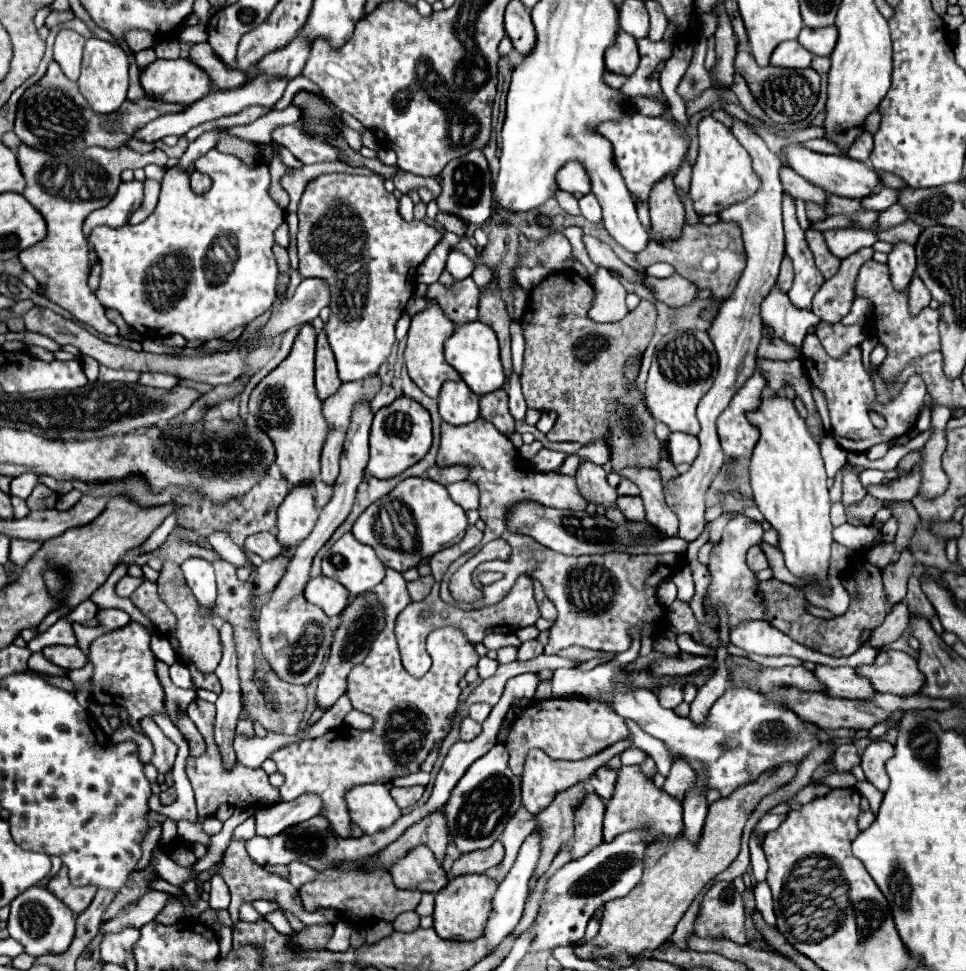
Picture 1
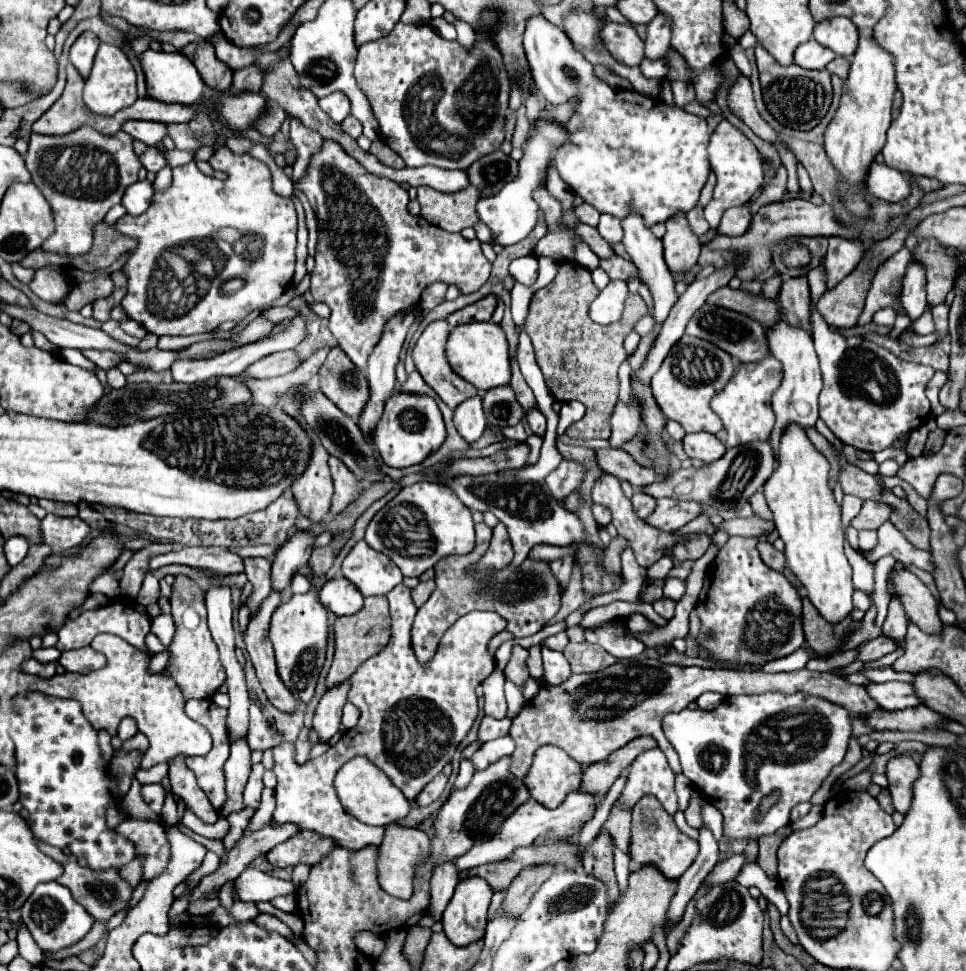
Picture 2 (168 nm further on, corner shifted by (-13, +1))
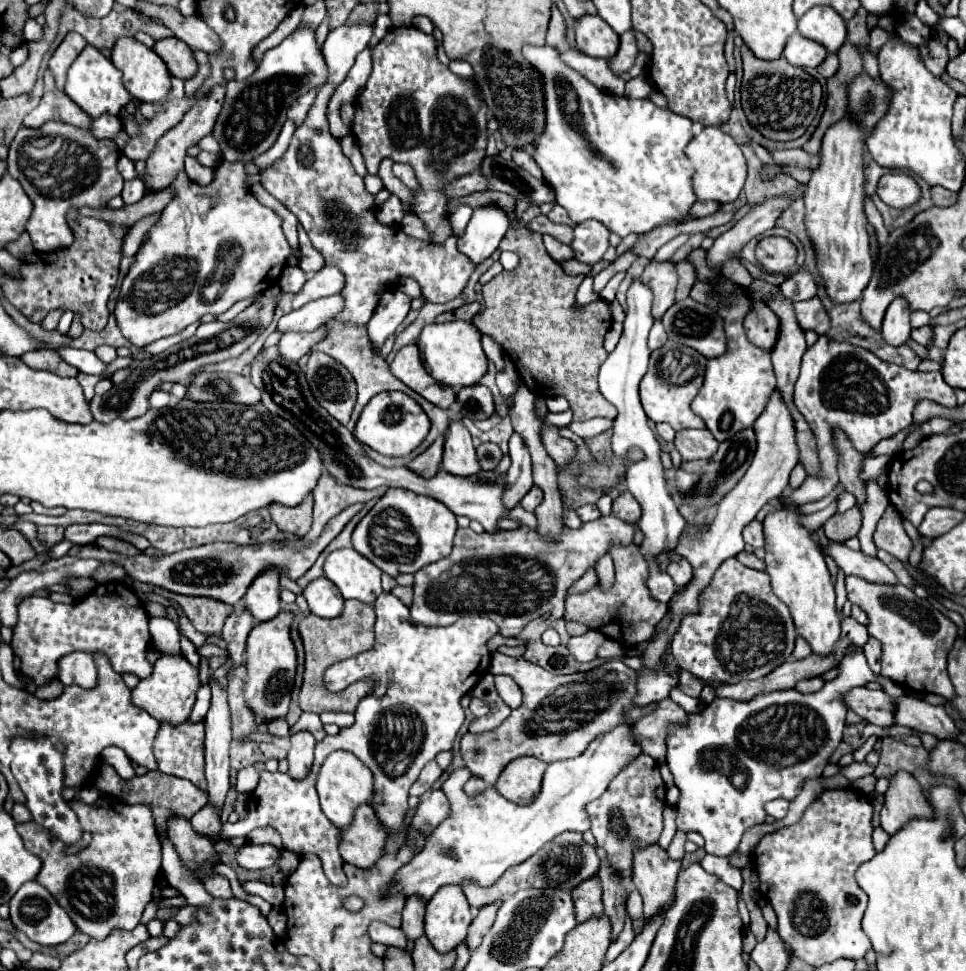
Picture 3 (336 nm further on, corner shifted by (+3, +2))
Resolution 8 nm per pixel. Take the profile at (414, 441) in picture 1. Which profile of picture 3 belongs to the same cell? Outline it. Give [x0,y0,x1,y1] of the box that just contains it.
[354,392,430,456]

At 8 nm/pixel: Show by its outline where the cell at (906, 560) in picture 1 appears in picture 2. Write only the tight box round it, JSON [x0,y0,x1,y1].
[882,595,910,643]

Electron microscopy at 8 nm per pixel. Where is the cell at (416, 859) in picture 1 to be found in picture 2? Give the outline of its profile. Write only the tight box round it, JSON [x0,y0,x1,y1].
[378,825,430,899]

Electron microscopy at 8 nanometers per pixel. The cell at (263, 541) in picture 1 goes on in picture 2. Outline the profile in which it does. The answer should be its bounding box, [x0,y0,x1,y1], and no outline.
[290,573,310,593]

